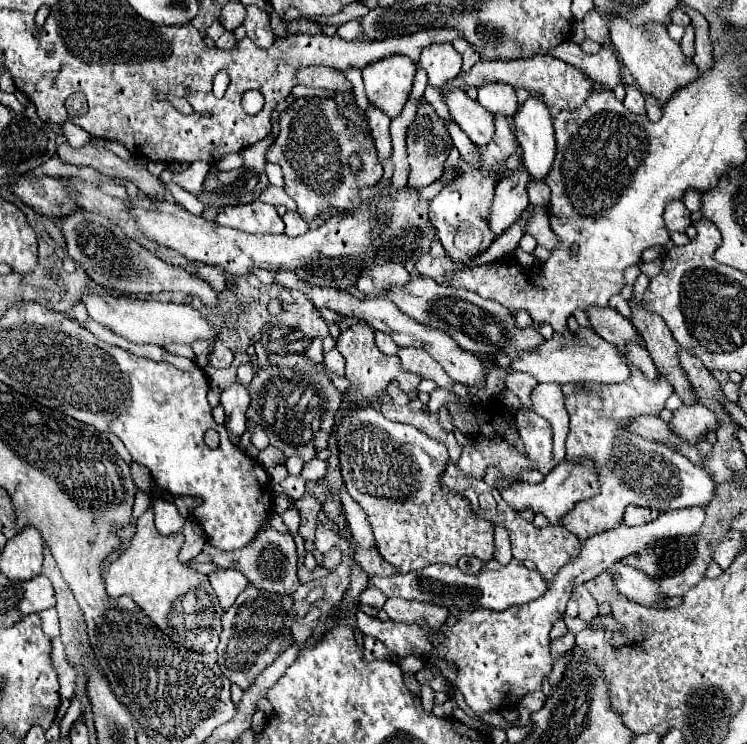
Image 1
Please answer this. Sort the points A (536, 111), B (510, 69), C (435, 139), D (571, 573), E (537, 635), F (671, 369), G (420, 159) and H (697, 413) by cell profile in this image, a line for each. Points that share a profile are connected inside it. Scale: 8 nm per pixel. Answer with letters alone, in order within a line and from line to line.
A
B
C G
D E
F
H

